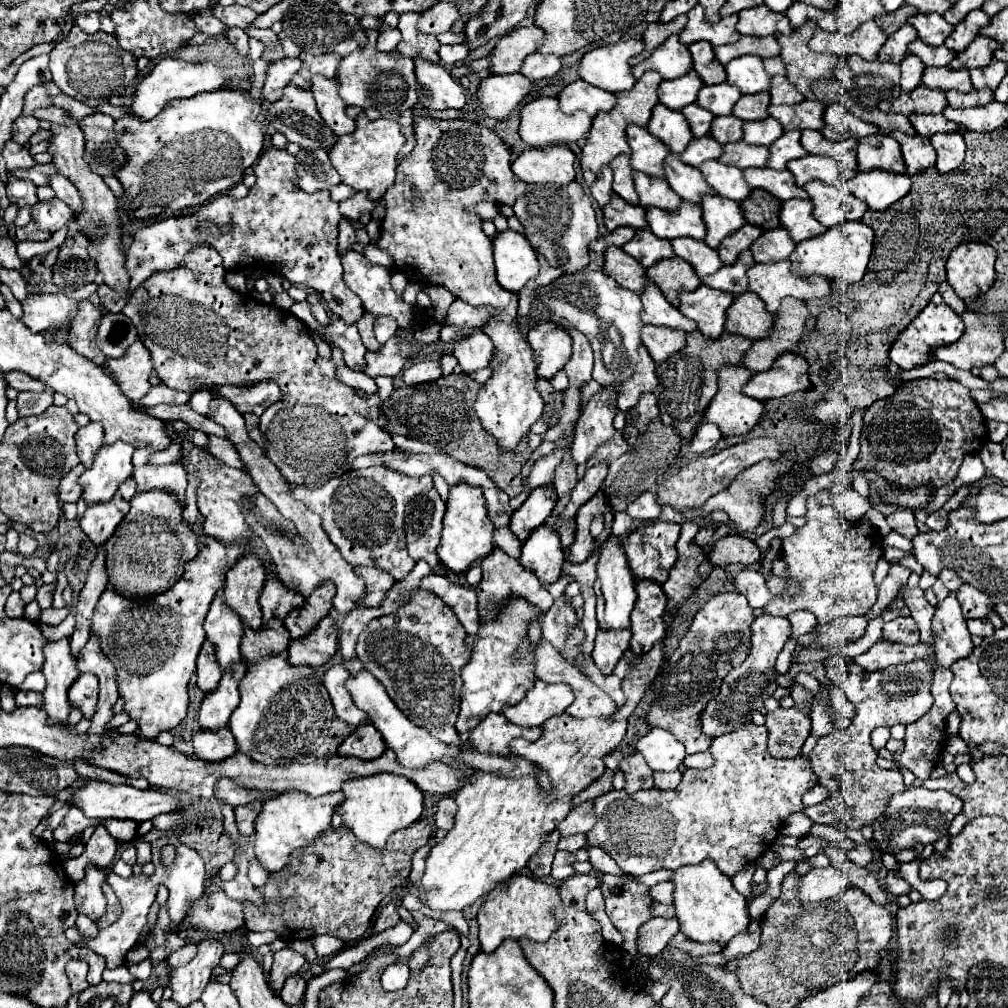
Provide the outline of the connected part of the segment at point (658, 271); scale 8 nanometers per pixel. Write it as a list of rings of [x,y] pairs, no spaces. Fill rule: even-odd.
[[[680,257],[662,259],[660,263],[646,269],[646,275],[658,285],[666,301],[672,303],[674,307],[680,305],[680,299],[678,299],[680,291],[692,291],[702,285],[698,275],[692,271],[692,265]]]

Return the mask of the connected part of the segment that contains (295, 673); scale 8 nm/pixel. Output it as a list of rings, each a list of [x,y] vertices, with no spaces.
[[[272,655],[272,657],[266,657],[262,659],[260,665],[252,665],[246,673],[246,679],[240,681],[240,705],[234,709],[232,713],[232,733],[236,737],[236,743],[238,743],[238,751],[248,755],[250,759],[256,759],[264,765],[288,765],[292,761],[300,761],[304,759],[306,755],[314,755],[314,757],[322,757],[330,745],[330,739],[328,739],[328,733],[330,733],[330,725],[332,725],[332,719],[334,719],[334,707],[332,707],[332,701],[328,697],[328,691],[324,689],[322,685],[322,671],[312,671],[310,667],[288,667],[288,661],[284,655]]]

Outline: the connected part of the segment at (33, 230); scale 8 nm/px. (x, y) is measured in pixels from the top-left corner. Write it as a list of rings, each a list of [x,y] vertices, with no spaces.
[[[30,221],[26,227],[22,227],[22,229],[16,231],[16,241],[46,241],[46,239],[50,239],[50,235],[52,235],[52,233],[40,231],[40,229],[36,227],[36,223]]]

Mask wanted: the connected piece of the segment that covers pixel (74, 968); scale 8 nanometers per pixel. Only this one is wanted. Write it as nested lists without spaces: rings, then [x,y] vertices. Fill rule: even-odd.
[[[72,959],[72,961],[68,961],[66,973],[68,973],[68,977],[70,977],[70,983],[72,983],[72,991],[74,991],[74,993],[80,993],[84,987],[88,987],[88,981],[86,981],[88,963],[86,963],[86,961],[82,961],[82,959]]]

